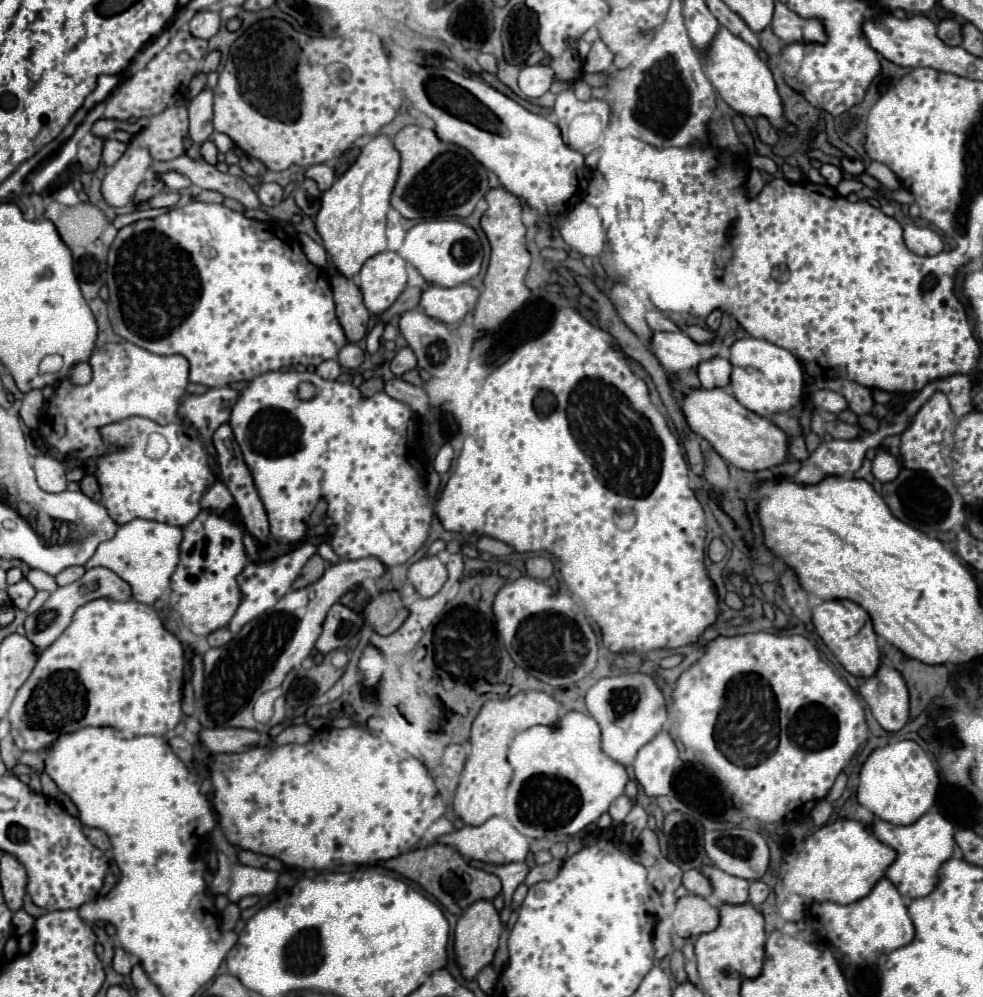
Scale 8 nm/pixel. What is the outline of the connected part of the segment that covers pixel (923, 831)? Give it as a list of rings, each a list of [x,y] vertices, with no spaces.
[[[931,810],[909,826],[895,826],[895,824],[889,824],[889,822],[883,822],[877,818],[873,818],[867,826],[883,844],[891,846],[897,852],[897,858],[887,868],[885,876],[895,884],[895,888],[901,892],[901,896],[909,898],[909,900],[927,896],[937,884],[937,872],[939,872],[941,864],[953,856],[955,840],[953,840],[951,822],[945,820],[939,812]]]

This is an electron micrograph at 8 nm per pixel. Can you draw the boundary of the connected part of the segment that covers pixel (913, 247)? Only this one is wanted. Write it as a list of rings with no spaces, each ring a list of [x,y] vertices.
[[[913,224],[905,226],[903,232],[903,240],[905,246],[919,256],[935,256],[943,250],[943,242],[939,238],[937,232],[933,232],[931,228],[917,228]]]

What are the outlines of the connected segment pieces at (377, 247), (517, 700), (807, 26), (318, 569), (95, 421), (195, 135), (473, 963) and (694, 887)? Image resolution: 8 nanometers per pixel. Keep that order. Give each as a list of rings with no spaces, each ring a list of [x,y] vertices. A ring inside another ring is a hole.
[[[379,134],[369,140],[361,150],[357,162],[323,194],[321,210],[315,216],[315,228],[323,240],[327,254],[335,270],[353,278],[359,274],[361,266],[375,254],[387,250],[385,238],[385,216],[391,208],[389,198],[399,174],[399,152],[393,146],[393,140],[385,134]]]
[[[519,692],[507,700],[489,700],[483,704],[479,716],[473,722],[471,730],[471,754],[467,756],[457,794],[453,800],[455,814],[469,826],[481,826],[493,816],[505,812],[505,794],[511,778],[511,766],[507,762],[507,748],[513,738],[535,726],[535,724],[555,724],[561,716],[561,704],[545,692]]]
[[[775,2],[771,30],[783,42],[825,42],[825,30],[819,20],[805,20],[789,10],[783,2]]]
[[[313,554],[313,556],[307,560],[307,564],[303,566],[303,570],[301,570],[299,578],[295,580],[293,588],[303,588],[303,586],[313,584],[315,580],[321,578],[323,572],[325,572],[325,560],[323,560],[319,554]]]
[[[131,342],[105,344],[91,356],[93,378],[87,386],[71,384],[67,378],[59,382],[55,394],[45,402],[47,410],[41,420],[41,434],[55,458],[73,456],[79,462],[107,452],[99,430],[105,424],[125,420],[129,416],[143,416],[159,424],[177,420],[179,400],[185,396],[189,384],[189,362],[181,354],[159,356]]]
[[[203,88],[189,102],[189,138],[197,144],[205,142],[213,134],[213,92]]]
[[[477,900],[475,904],[471,904],[461,918],[457,920],[455,926],[455,956],[457,956],[457,964],[461,968],[461,974],[465,980],[473,980],[481,968],[485,968],[487,964],[493,962],[495,950],[499,946],[499,936],[501,936],[501,920],[499,920],[499,912],[493,908],[493,904],[489,900]]]
[[[687,870],[683,874],[683,886],[689,892],[693,892],[697,896],[703,896],[703,898],[707,898],[711,894],[711,884],[699,870]]]

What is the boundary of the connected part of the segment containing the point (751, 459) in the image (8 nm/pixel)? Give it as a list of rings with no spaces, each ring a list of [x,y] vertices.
[[[693,388],[683,396],[683,414],[689,428],[705,438],[715,452],[727,462],[741,470],[765,470],[787,460],[787,436],[769,420],[759,414],[753,414],[737,402],[733,394],[727,394],[723,388]]]

